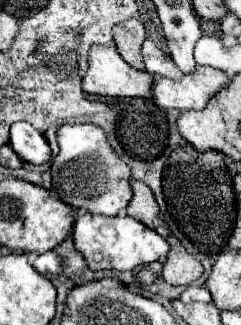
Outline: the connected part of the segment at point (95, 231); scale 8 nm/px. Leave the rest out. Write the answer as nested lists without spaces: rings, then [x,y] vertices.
[[[86,213],[80,219],[76,219],[72,239],[74,239],[76,249],[84,255],[92,271],[100,271],[100,269],[128,271],[138,265],[164,259],[170,249],[166,239],[162,239],[156,231],[152,231],[150,227],[146,227],[144,223],[128,215],[126,217],[102,217],[102,215]]]

